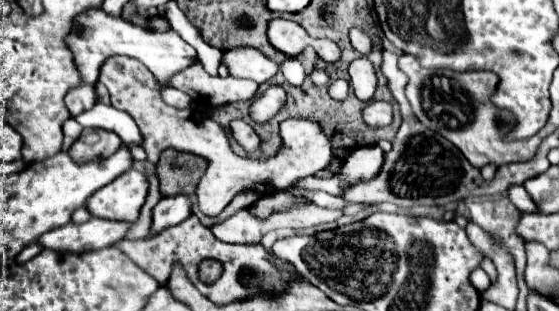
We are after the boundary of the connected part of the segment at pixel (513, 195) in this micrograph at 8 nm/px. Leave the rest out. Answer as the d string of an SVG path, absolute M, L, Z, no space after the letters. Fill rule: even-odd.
M514 185L514 189L510 189L508 197L522 213L538 213L540 211L538 205L532 201L532 197L528 195L528 191L522 185Z

